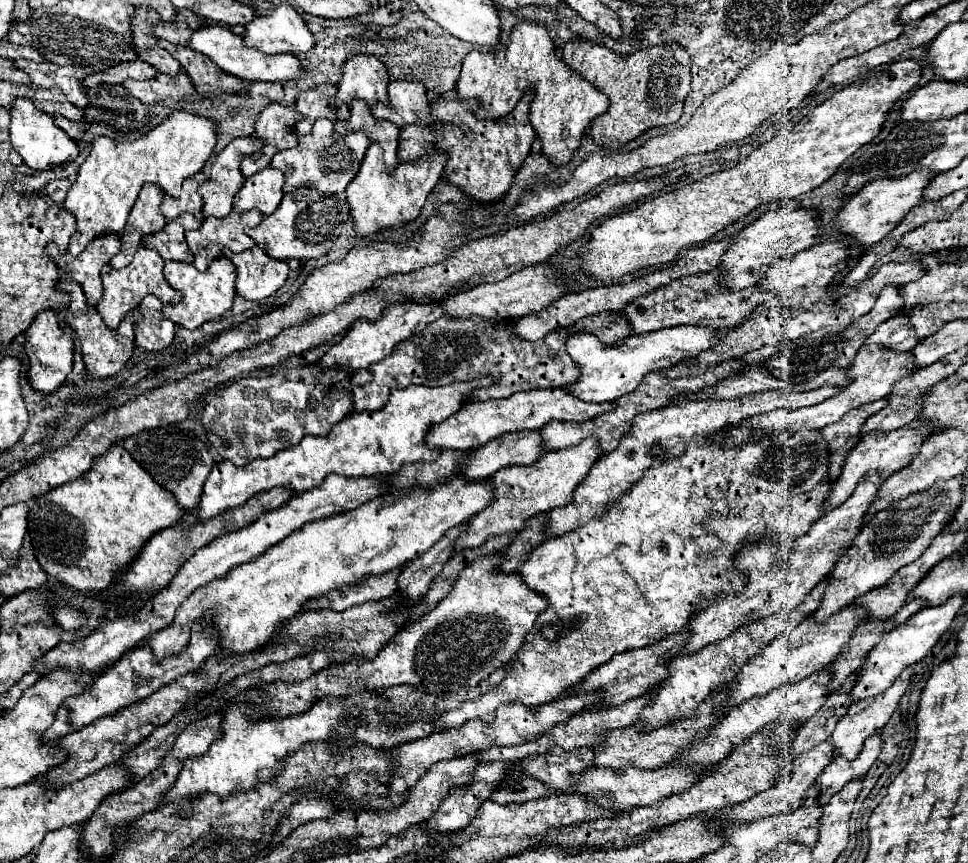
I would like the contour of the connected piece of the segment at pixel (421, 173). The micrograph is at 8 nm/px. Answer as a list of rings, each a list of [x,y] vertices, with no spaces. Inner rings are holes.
[[[372,143],[364,155],[358,177],[354,177],[354,181],[350,181],[350,185],[346,187],[346,201],[350,205],[350,215],[354,219],[354,231],[360,237],[368,239],[384,229],[404,227],[406,223],[414,221],[420,215],[428,193],[440,181],[444,165],[446,157],[436,153],[430,157],[422,157],[414,163],[400,163],[394,169],[394,173],[388,175],[382,159],[382,149],[376,143]]]

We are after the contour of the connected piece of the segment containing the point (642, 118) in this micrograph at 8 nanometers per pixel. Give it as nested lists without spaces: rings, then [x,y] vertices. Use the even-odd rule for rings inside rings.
[[[572,41],[570,45],[564,47],[562,53],[562,61],[576,73],[580,73],[582,79],[592,81],[592,85],[596,89],[600,89],[608,101],[610,107],[604,115],[596,117],[592,127],[590,127],[590,137],[604,149],[620,149],[624,143],[640,137],[644,131],[652,129],[652,127],[662,127],[662,125],[670,125],[676,123],[678,117],[682,115],[682,105],[684,99],[690,91],[690,55],[688,59],[676,59],[678,51],[674,49],[674,45],[660,45],[660,47],[650,47],[650,49],[642,49],[634,55],[616,55],[614,51],[606,49],[604,45],[594,45],[588,41]]]

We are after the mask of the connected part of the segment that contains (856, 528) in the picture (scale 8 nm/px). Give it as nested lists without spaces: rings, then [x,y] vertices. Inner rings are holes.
[[[874,471],[866,473],[866,477],[862,477],[862,481],[858,483],[856,491],[848,501],[844,501],[840,507],[826,513],[826,517],[818,519],[812,525],[810,533],[798,539],[796,549],[788,559],[786,571],[778,571],[772,567],[772,557],[776,555],[776,549],[772,549],[770,545],[756,545],[756,547],[742,549],[736,559],[736,567],[748,575],[746,591],[742,591],[740,595],[722,597],[702,613],[696,613],[688,625],[688,631],[692,633],[692,637],[688,639],[682,653],[694,653],[702,649],[702,645],[708,645],[710,641],[728,637],[734,629],[738,629],[738,625],[742,625],[742,621],[768,617],[780,609],[794,611],[810,593],[810,589],[814,589],[814,585],[820,583],[830,573],[830,569],[834,567],[834,561],[838,561],[838,553],[842,553],[842,549],[846,549],[846,545],[850,545],[850,541],[854,541],[854,537],[862,531],[864,527],[862,517],[870,511],[870,501],[878,497],[878,485],[882,485],[882,481],[884,479],[878,477],[878,473]]]

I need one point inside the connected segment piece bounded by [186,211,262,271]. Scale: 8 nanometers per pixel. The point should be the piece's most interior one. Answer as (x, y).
(215, 234)

